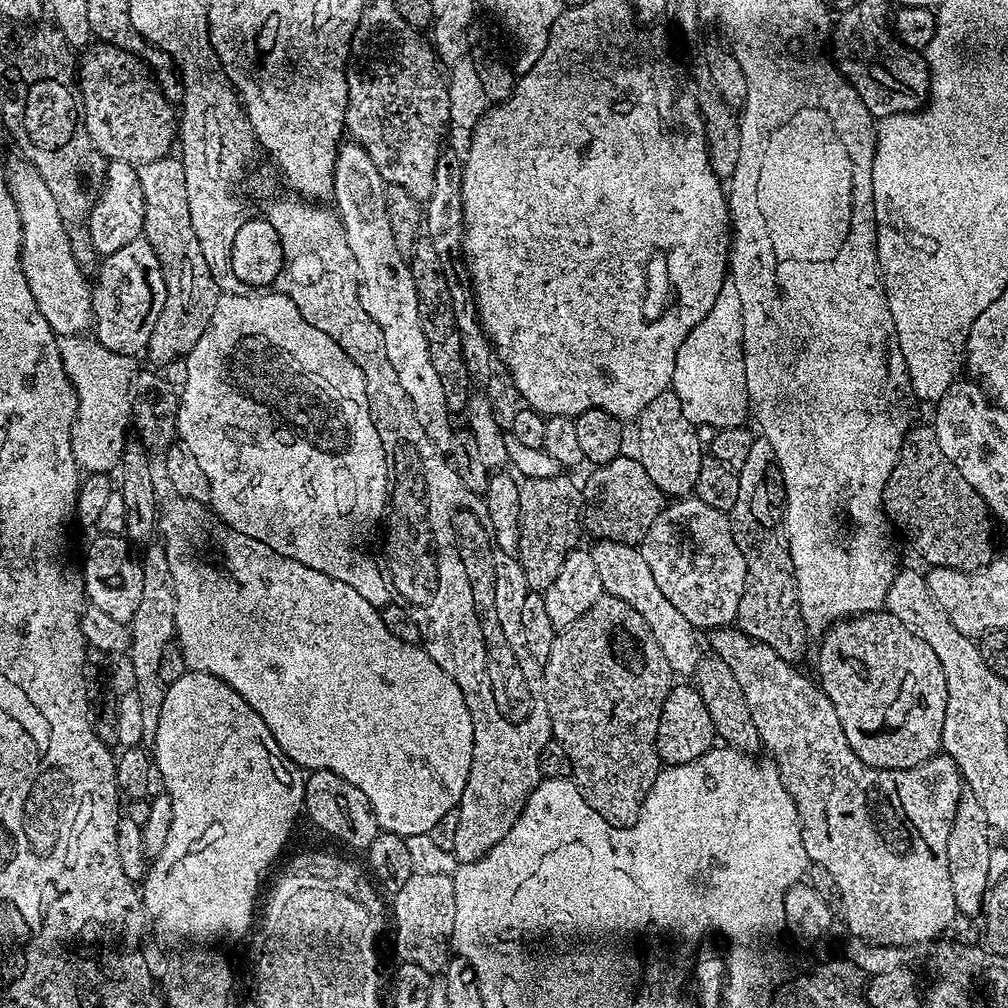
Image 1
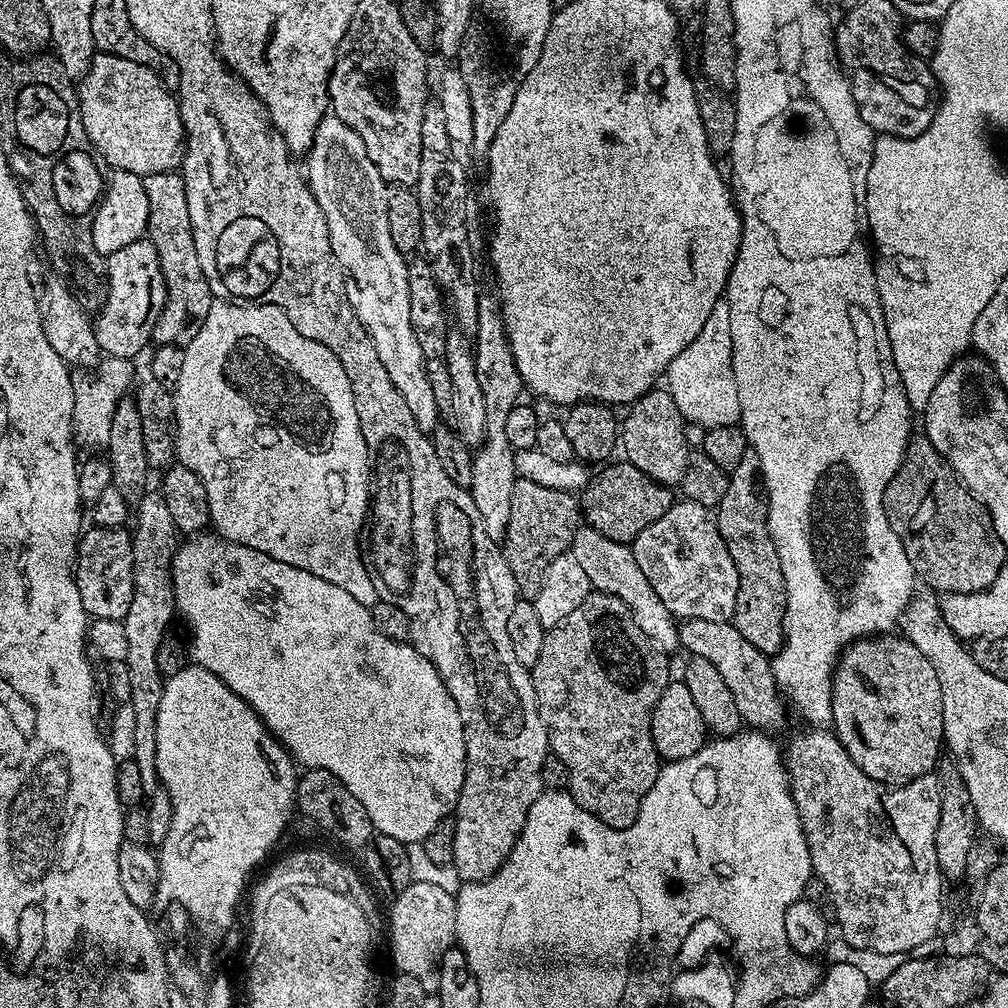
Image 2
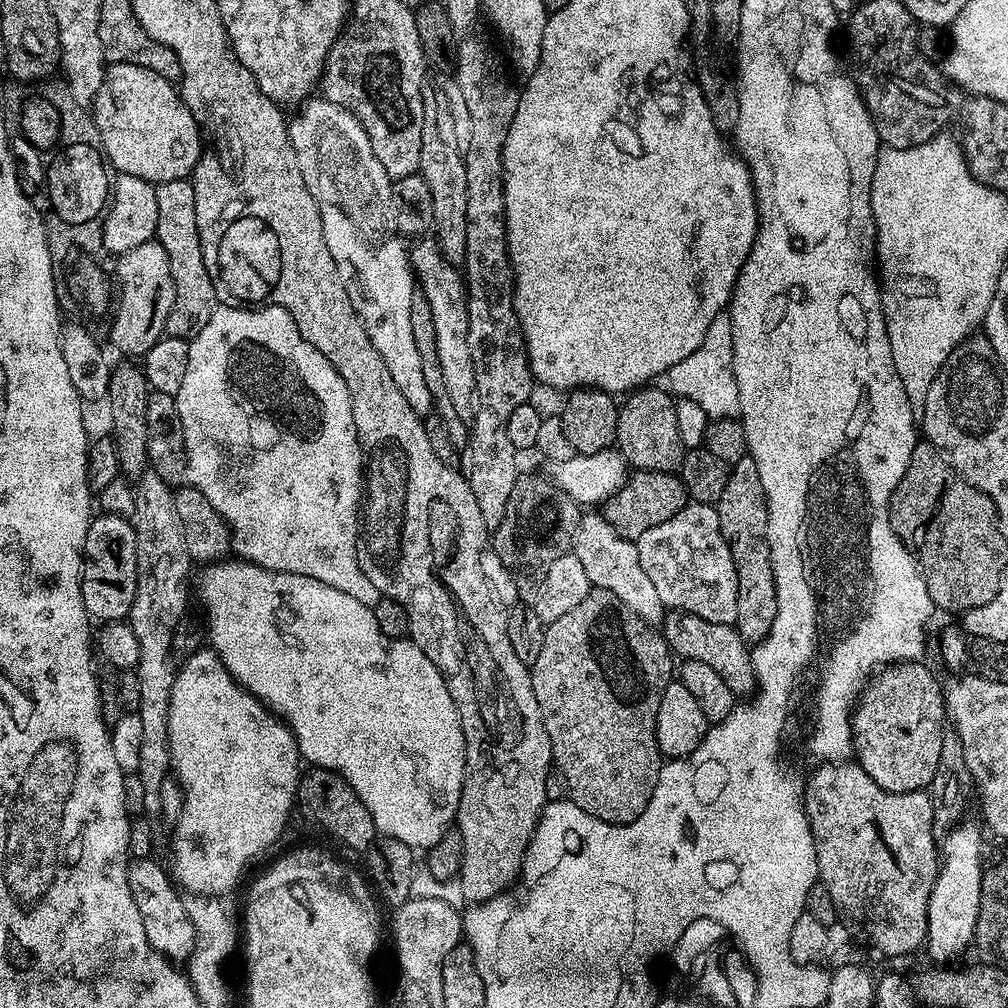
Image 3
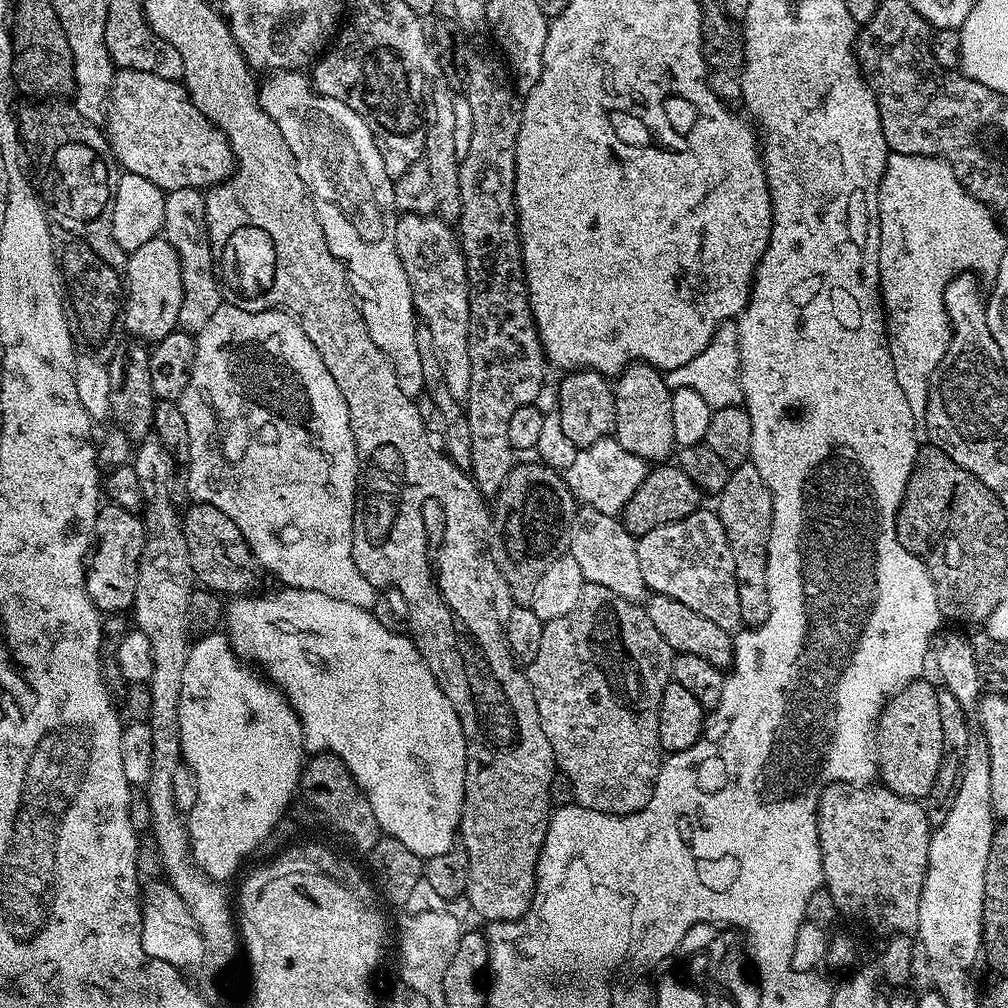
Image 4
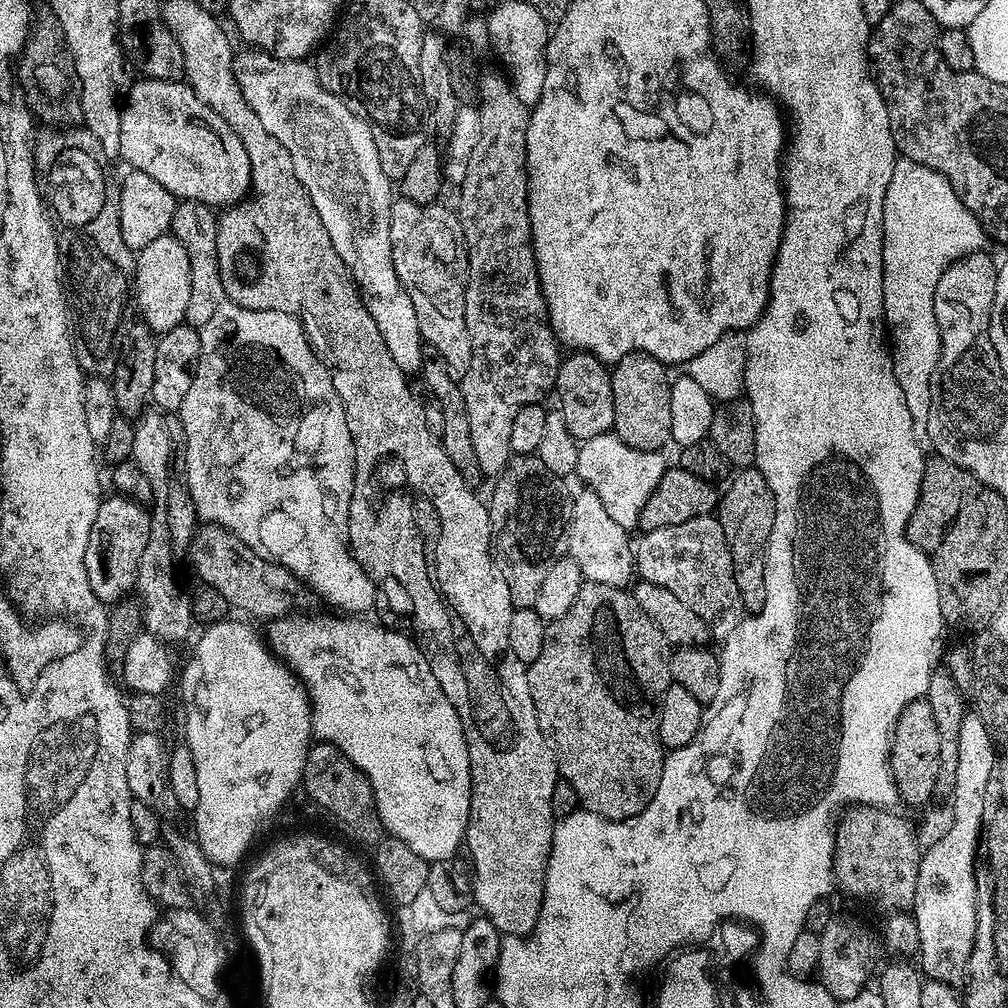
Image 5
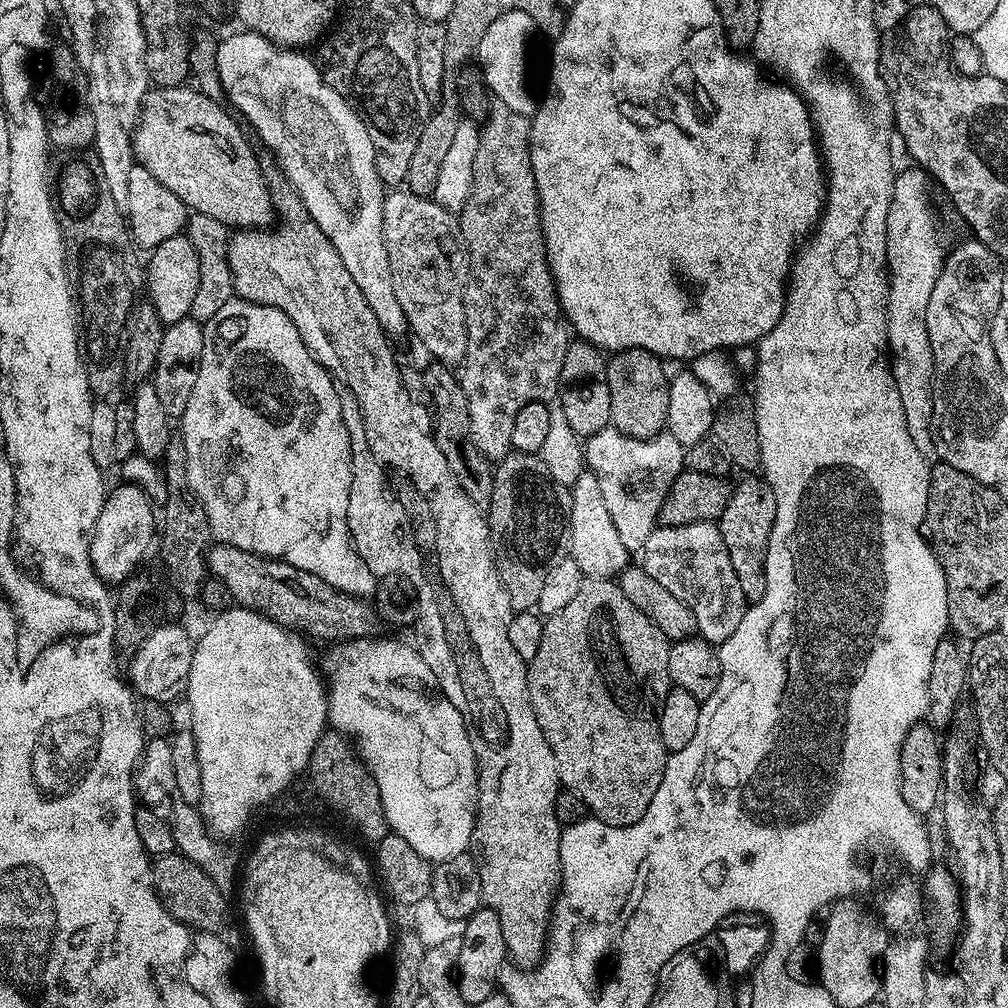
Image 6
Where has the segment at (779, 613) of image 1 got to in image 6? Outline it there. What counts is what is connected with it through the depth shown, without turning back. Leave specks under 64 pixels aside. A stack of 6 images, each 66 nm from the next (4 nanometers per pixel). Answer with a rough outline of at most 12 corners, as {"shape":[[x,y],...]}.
{"shape":[[735,481],[718,527],[745,601],[766,594],[774,490]]}

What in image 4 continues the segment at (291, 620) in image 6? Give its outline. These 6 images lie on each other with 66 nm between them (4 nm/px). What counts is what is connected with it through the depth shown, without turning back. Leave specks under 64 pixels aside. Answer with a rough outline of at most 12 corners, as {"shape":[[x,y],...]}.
{"shape":[[192,502],[182,523],[205,589],[255,593],[261,573],[242,530]]}

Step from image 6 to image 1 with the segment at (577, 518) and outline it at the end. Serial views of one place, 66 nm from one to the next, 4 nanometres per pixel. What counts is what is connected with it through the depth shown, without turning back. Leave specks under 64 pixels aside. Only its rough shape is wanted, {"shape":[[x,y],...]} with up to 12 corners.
{"shape":[[596,540],[604,592],[644,619],[677,677],[702,655],[692,624],[666,602],[639,547]]}

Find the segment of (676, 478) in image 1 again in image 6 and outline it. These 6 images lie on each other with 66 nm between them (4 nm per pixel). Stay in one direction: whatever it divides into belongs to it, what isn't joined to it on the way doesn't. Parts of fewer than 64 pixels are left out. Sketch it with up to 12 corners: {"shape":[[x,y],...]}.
{"shape":[[661,357],[608,360],[611,427],[645,440],[667,429]]}

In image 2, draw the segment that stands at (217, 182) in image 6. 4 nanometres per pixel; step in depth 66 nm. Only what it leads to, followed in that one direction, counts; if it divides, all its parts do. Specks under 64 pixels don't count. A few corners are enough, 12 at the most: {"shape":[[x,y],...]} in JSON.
{"shape":[[96,54],[84,134],[117,172],[173,171],[180,106],[157,69]]}

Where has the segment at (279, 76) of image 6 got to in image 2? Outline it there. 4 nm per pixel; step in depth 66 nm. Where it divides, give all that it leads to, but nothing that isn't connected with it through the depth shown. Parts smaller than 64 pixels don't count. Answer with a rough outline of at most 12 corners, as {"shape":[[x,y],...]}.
{"shape":[[334,114],[306,179],[348,301],[418,430],[438,402],[410,318],[389,185]]}

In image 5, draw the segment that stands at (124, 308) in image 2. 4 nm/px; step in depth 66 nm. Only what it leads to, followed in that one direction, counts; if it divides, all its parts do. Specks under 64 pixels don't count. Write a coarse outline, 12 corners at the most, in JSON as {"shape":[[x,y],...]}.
{"shape":[[171,234],[135,253],[134,308],[156,334],[184,323],[190,256]]}

